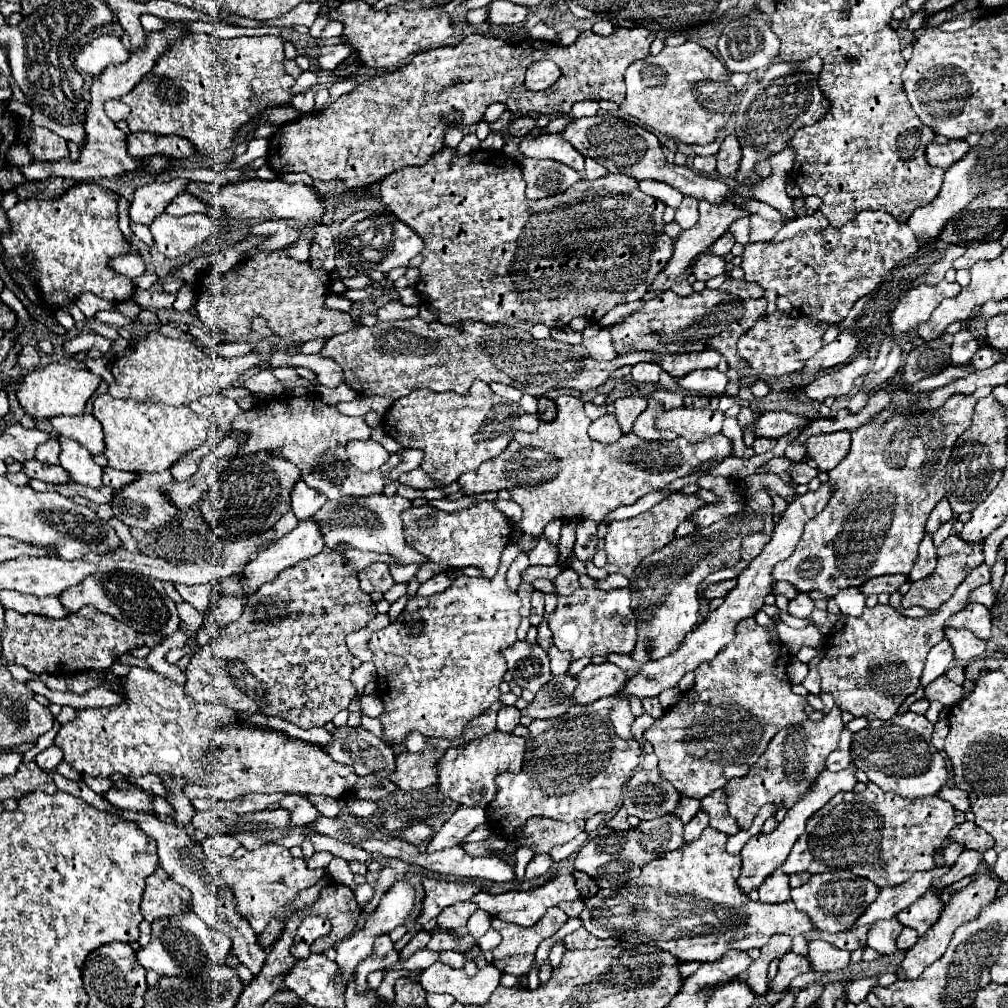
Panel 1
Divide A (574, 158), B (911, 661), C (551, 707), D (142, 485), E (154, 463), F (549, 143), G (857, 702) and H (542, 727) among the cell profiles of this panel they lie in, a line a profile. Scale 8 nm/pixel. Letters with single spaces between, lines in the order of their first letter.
A F
B G
C
D
E
H

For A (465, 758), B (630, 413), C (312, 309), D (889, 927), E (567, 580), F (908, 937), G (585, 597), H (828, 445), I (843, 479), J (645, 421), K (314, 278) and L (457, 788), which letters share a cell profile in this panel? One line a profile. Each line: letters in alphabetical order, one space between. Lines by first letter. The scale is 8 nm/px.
A L
B
C K
D
E
F
G
H
I
J

